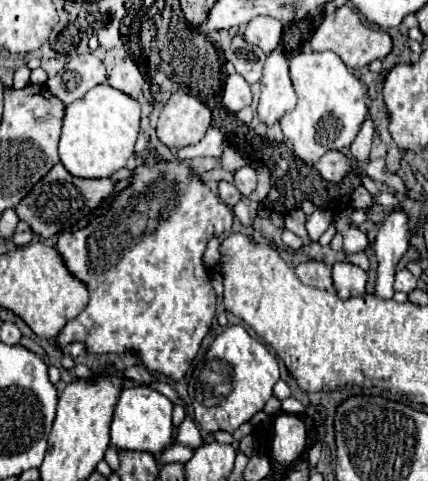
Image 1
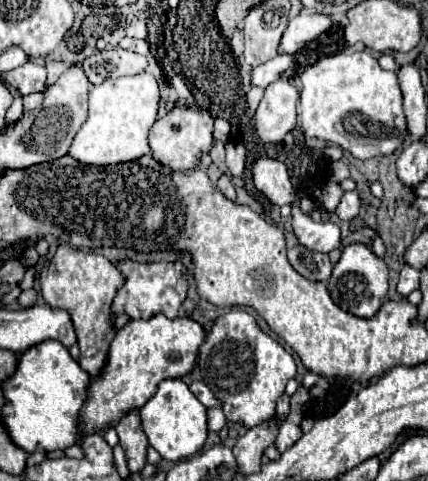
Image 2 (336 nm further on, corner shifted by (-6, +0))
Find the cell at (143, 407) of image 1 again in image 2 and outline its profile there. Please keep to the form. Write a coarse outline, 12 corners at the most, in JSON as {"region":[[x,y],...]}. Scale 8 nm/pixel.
{"region":[[164,379],[140,409],[168,461],[198,453],[206,407],[182,379]]}

